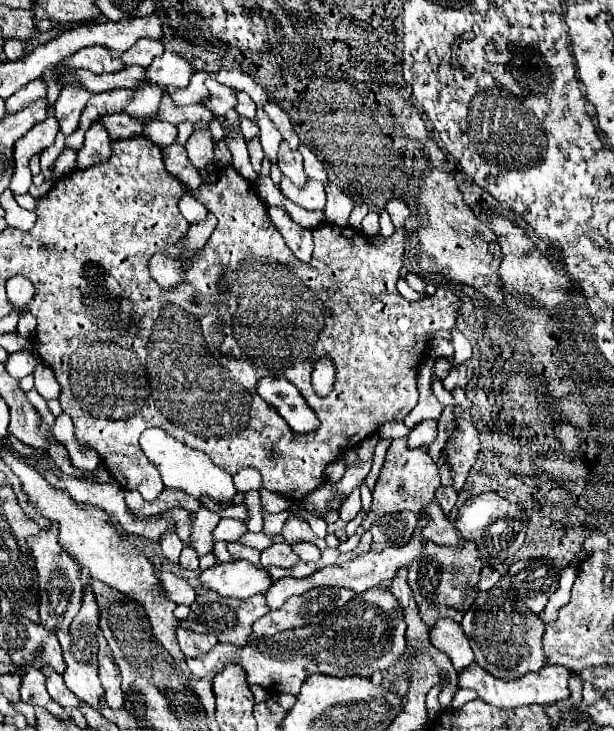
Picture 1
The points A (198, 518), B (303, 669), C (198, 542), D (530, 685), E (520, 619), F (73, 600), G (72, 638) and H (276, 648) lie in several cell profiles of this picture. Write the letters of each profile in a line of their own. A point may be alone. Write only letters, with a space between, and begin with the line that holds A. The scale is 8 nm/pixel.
A C
B H
D
E
F
G

